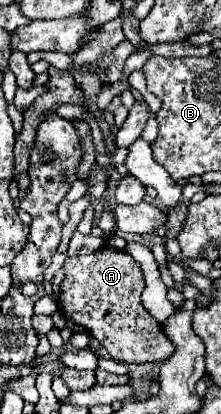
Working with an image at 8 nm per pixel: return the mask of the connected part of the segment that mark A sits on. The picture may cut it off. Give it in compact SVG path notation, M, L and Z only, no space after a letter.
M102 247L90 255L68 257L64 263L66 279L58 305L66 319L92 333L100 345L116 361L124 363L154 363L172 355L172 343L164 335L162 325L148 315L140 295L144 291L144 277L138 263L126 251Z

